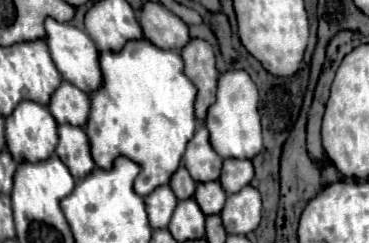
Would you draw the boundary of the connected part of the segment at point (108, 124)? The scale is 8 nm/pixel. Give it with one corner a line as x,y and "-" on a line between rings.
147,39
129,41
119,53
103,53
99,63
103,71
103,85
95,93
91,93
91,113
85,125
85,131
91,141
93,161
97,167
109,169
113,167
113,159
117,159
117,155
125,155
127,159
141,165
141,173
135,179
135,191
145,197
153,189
167,185
181,163
185,145
193,137
197,125
193,113
197,89
185,75
183,59
177,51
157,49

